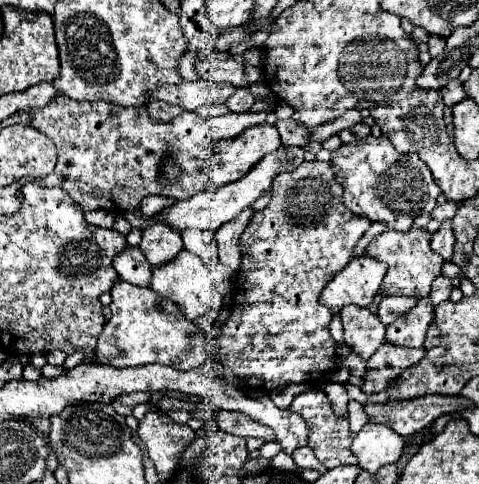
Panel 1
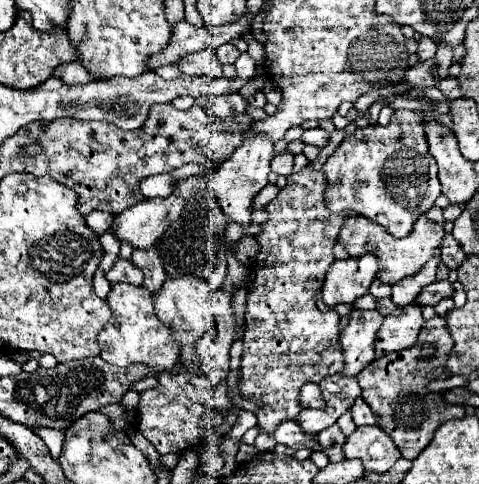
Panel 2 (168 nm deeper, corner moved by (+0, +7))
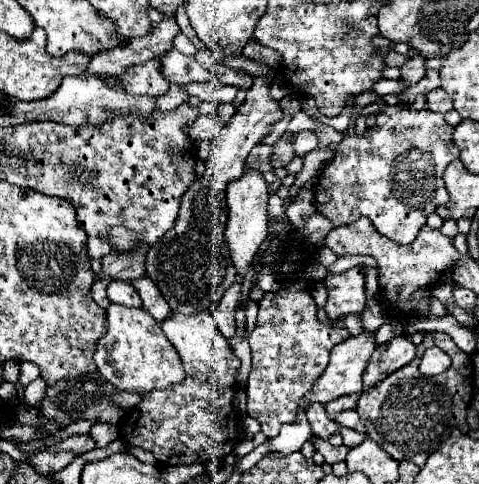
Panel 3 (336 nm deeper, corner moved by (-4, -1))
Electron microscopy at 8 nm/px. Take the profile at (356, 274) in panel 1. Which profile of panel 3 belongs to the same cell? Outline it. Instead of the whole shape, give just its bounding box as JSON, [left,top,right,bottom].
[323,266,365,320]

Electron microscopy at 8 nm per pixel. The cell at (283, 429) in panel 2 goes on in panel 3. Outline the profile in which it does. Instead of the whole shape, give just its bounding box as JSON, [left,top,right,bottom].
[313,438,349,464]

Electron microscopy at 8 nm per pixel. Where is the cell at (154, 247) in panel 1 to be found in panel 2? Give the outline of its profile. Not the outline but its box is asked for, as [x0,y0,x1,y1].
[131,246,167,292]

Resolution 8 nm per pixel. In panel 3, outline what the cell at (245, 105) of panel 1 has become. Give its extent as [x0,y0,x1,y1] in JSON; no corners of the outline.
[189,116,225,142]

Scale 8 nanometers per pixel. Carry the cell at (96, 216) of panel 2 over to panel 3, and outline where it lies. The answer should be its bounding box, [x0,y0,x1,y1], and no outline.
[87,238,111,260]

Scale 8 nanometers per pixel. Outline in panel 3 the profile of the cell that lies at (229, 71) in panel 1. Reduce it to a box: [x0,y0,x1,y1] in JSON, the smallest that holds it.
[161,48,215,86]

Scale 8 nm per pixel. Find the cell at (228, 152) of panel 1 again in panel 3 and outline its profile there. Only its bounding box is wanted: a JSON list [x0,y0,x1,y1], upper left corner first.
[225,170,269,278]

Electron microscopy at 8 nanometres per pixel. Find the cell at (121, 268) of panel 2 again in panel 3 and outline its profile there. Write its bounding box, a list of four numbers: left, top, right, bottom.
[107,280,141,308]

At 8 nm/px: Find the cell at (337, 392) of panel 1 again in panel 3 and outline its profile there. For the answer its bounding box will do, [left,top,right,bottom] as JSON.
[339,428,365,448]

